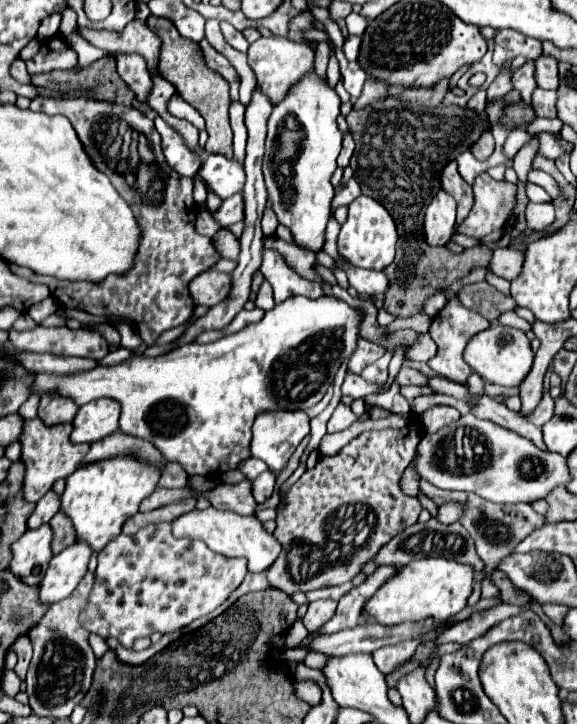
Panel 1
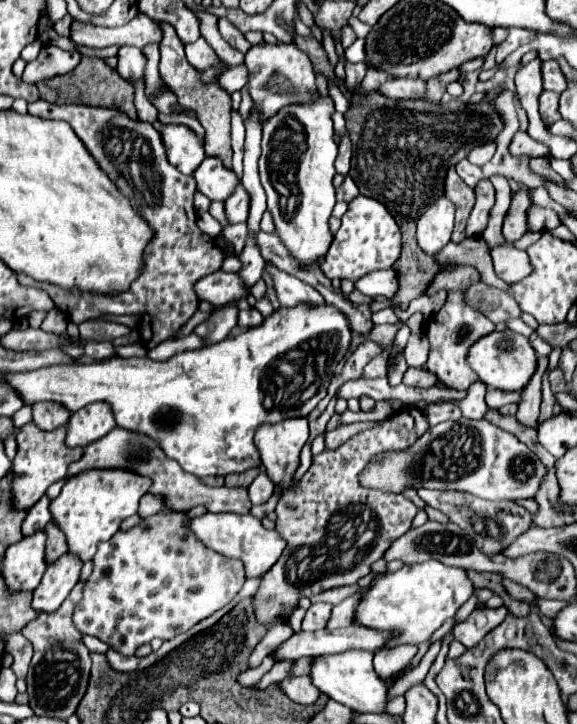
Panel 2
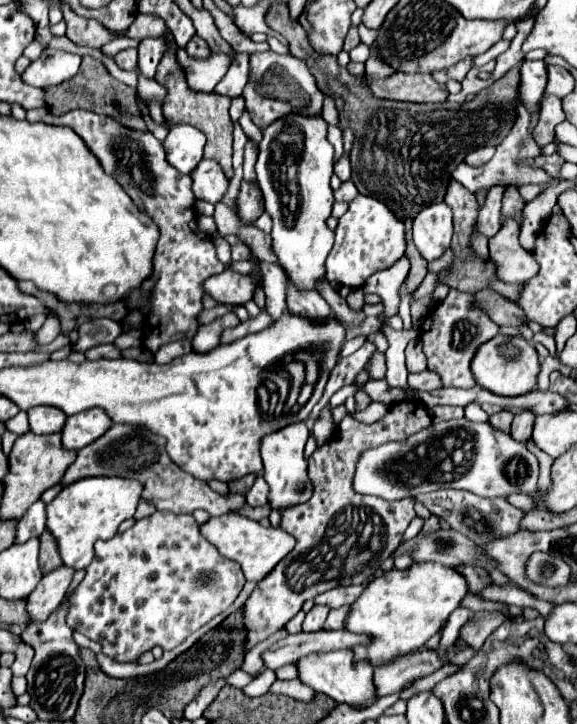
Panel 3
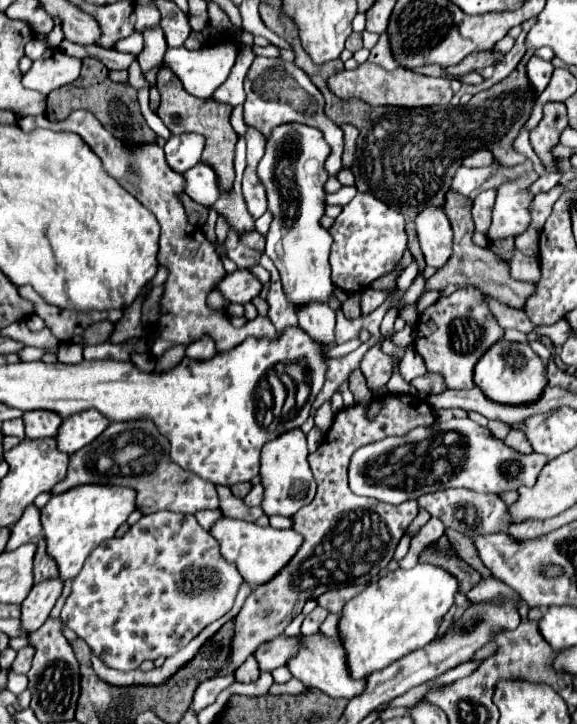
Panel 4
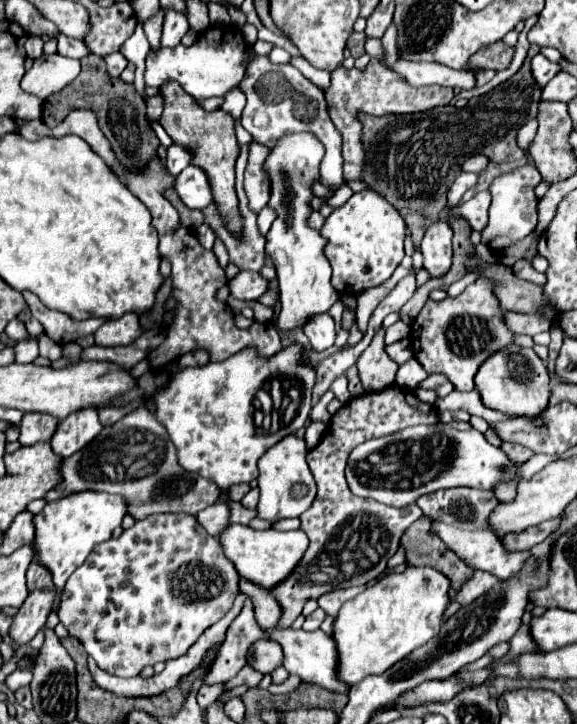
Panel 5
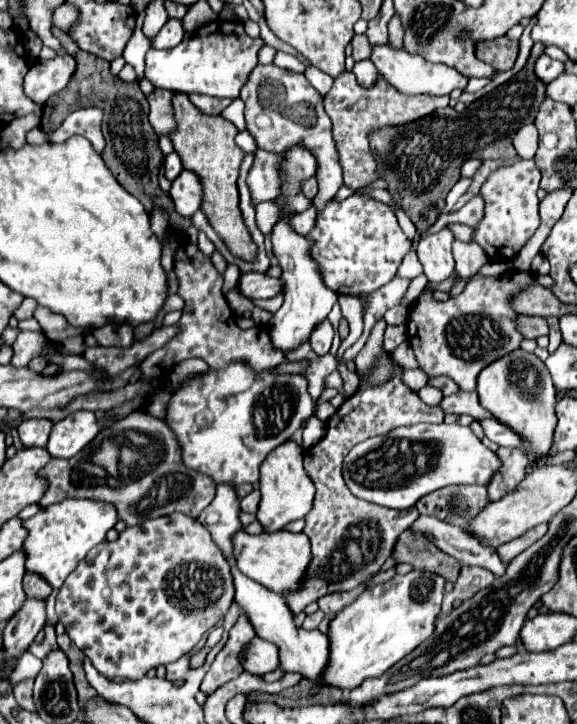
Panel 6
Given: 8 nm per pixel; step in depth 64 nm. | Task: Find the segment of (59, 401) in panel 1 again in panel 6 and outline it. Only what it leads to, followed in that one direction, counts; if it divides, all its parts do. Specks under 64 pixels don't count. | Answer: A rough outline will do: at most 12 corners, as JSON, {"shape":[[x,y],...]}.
{"shape":[[24,420],[20,440],[28,446],[46,446],[52,424],[48,420]]}

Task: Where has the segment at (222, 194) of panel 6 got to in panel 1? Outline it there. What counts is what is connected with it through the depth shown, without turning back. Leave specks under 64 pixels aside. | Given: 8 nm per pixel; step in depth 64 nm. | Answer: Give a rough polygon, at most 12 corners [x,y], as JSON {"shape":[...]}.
{"shape":[[170,20],[158,70],[206,120],[206,152],[232,158],[228,82]]}

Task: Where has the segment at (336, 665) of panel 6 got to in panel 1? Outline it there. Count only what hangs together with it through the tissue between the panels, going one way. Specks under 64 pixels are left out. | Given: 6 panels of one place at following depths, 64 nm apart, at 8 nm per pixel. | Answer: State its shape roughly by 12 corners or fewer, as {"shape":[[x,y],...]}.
{"shape":[[416,560],[386,580],[364,612],[396,626],[458,614],[474,568]]}

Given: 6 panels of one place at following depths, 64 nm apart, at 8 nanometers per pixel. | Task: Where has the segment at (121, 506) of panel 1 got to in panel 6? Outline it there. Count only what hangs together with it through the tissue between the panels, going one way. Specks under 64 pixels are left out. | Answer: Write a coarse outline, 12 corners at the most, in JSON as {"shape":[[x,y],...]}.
{"shape":[[62,500],[24,522],[26,572],[62,588],[116,508]]}

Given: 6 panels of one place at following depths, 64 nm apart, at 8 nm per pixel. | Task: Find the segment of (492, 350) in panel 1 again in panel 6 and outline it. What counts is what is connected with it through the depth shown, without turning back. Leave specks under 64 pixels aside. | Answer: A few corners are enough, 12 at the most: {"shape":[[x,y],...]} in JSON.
{"shape":[[516,350],[478,376],[480,404],[552,454],[556,388],[544,362]]}

